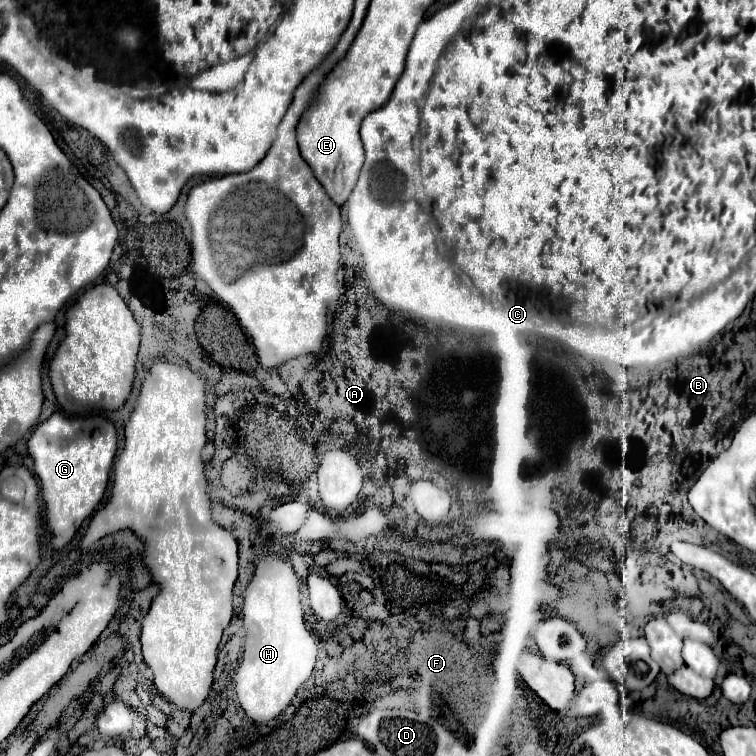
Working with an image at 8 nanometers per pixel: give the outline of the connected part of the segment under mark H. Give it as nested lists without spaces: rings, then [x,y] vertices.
[[[265,550],[259,554],[255,562],[255,576],[249,582],[245,590],[245,602],[243,602],[243,628],[247,634],[245,642],[245,654],[243,662],[239,664],[235,672],[235,692],[241,702],[241,708],[245,714],[255,720],[255,722],[269,722],[275,716],[279,716],[293,700],[297,694],[299,686],[311,676],[317,650],[319,650],[319,640],[313,632],[307,630],[305,618],[303,618],[303,606],[299,600],[299,586],[297,586],[297,576],[289,564],[289,560],[283,554],[275,554],[271,550]]]

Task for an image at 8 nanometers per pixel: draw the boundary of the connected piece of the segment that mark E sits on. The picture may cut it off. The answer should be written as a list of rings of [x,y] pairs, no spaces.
[[[359,32],[345,60],[341,60],[321,84],[313,106],[303,114],[297,126],[301,156],[337,206],[343,206],[349,198],[365,160],[359,124],[365,114],[381,108],[389,100],[405,68],[405,56],[413,36],[415,32]]]

